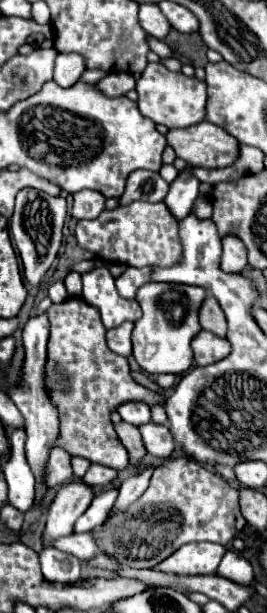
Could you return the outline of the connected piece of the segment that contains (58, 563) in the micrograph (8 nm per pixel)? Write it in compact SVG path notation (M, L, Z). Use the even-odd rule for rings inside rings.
M44 548L40 554L40 568L48 582L62 582L72 584L80 578L82 562L66 552L60 552L56 548Z

